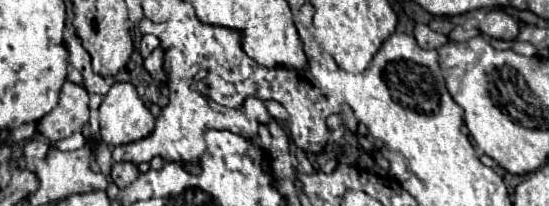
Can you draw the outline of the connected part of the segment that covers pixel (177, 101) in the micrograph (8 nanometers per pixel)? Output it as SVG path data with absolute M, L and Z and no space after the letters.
M167 50L165 54L165 70L167 70L167 80L169 80L169 102L167 106L161 110L161 114L157 116L155 122L155 130L137 142L131 144L121 144L113 148L113 160L115 162L131 162L131 164L141 164L141 162L149 162L153 156L161 156L163 160L171 162L171 160L185 160L187 162L187 170L191 170L195 174L197 170L197 160L201 156L201 152L205 150L205 142L203 142L203 132L207 128L217 128L217 130L231 130L231 132L239 132L241 130L233 128L231 124L227 124L225 116L221 112L215 112L207 98L201 96L197 90L193 90L189 84L179 84L183 78L183 54L179 50Z

